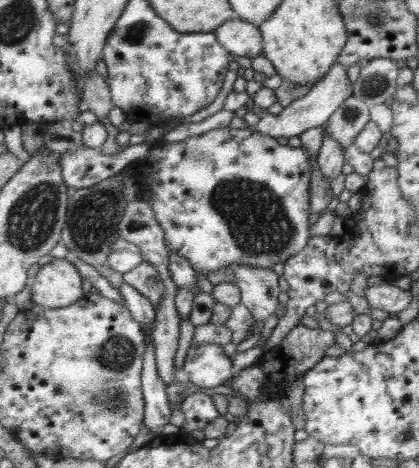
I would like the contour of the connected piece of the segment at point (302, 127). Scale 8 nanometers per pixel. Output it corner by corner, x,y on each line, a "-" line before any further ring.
335,63
322,79
319,79
303,97
286,105
277,115
270,112
262,114
261,120
253,128
258,133
275,139
299,136
313,127
322,127
327,124
331,114
352,95
352,91
353,84
349,81
347,68
339,65
339,63

